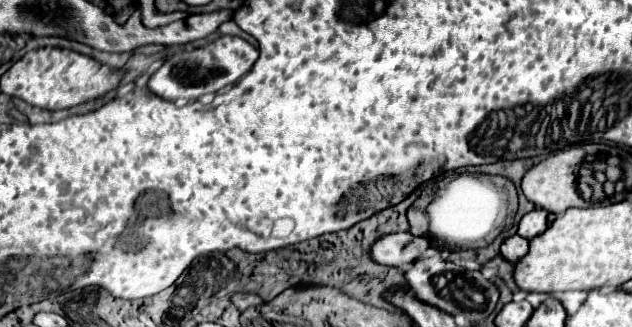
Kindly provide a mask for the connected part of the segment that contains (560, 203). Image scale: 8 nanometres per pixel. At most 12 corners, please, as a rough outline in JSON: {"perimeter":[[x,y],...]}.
{"perimeter":[[601,143],[551,153],[522,179],[536,207],[564,215],[588,207],[578,171]]}

